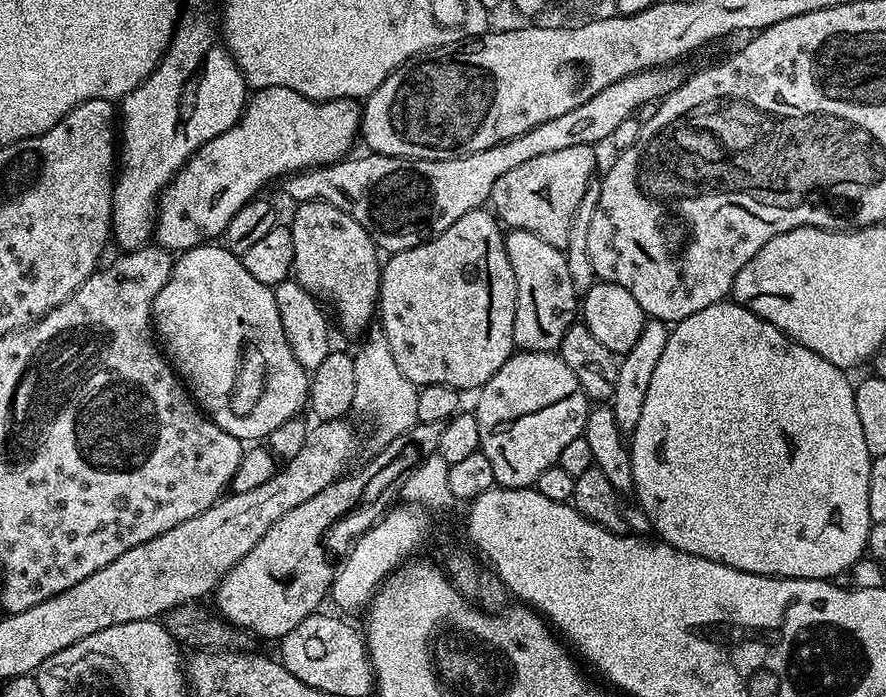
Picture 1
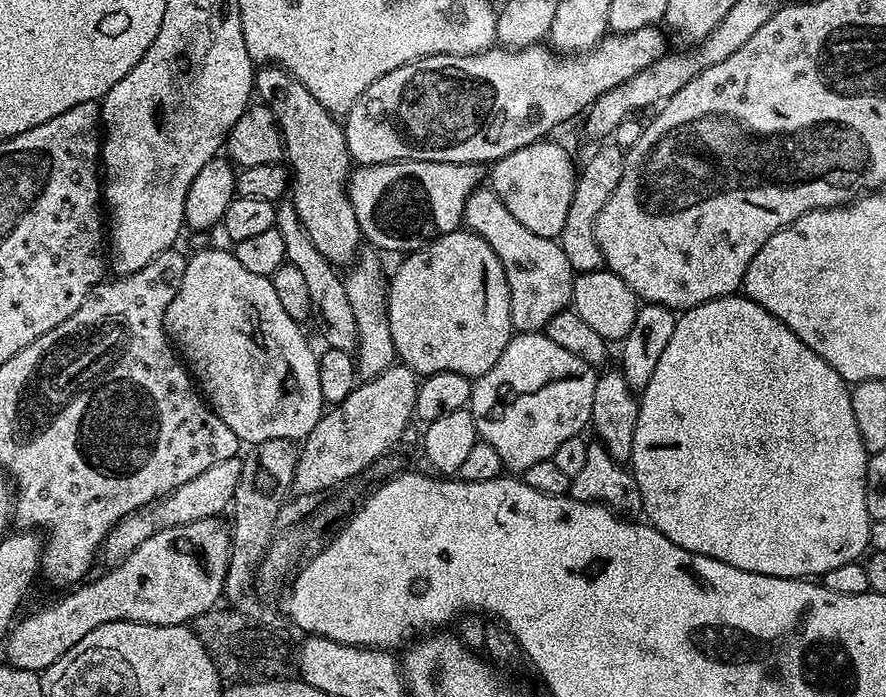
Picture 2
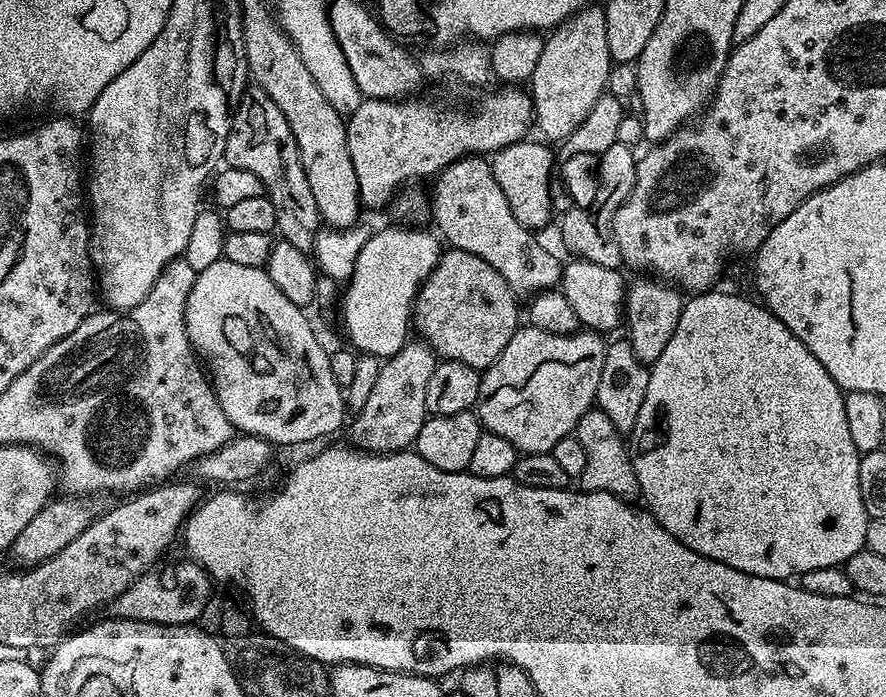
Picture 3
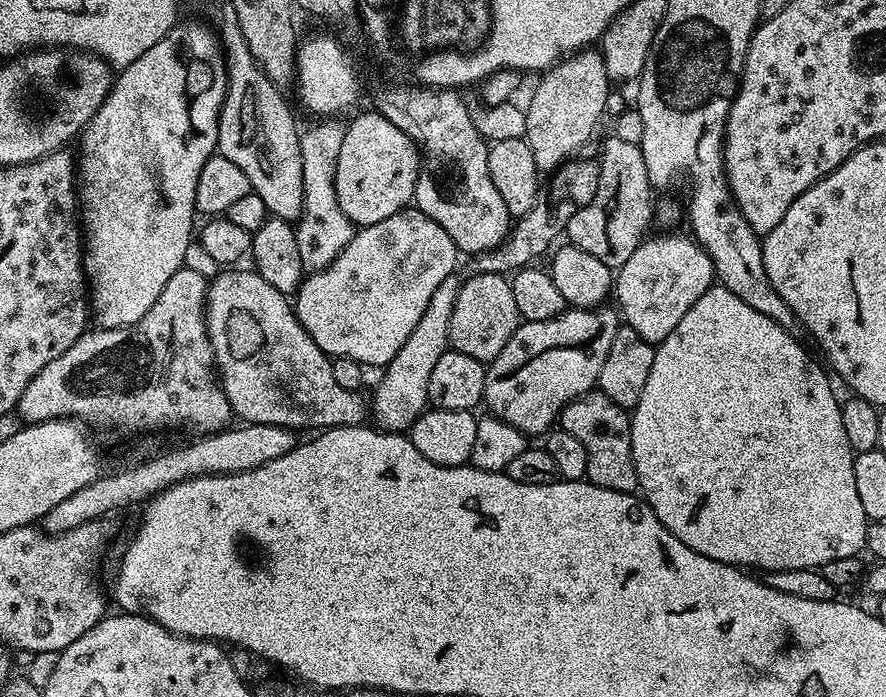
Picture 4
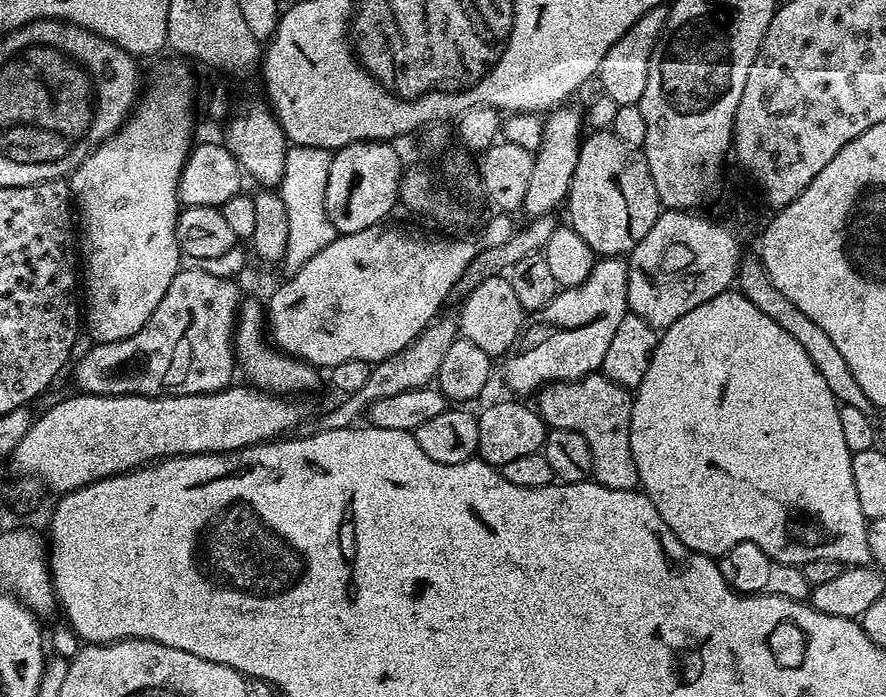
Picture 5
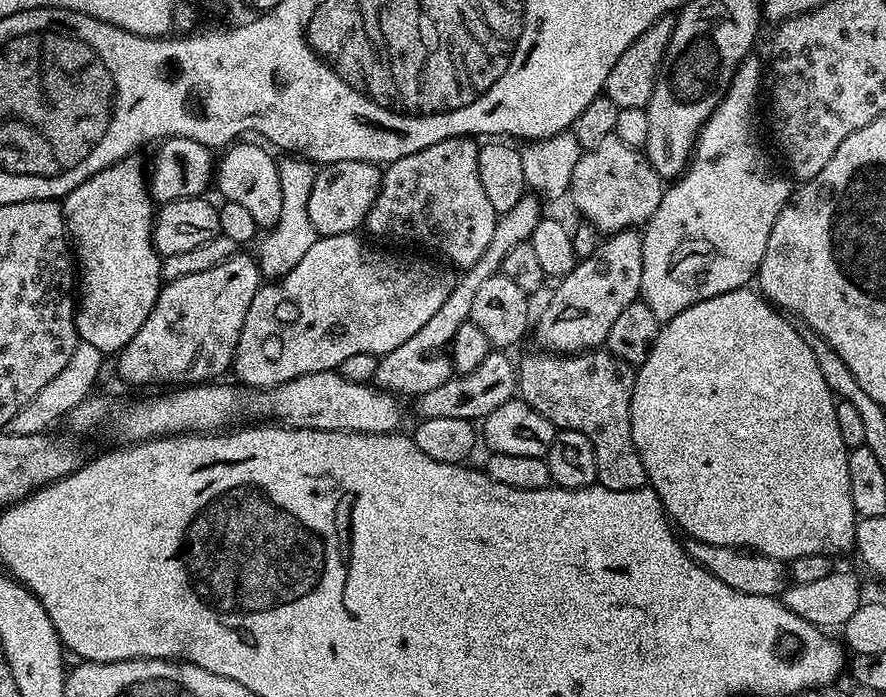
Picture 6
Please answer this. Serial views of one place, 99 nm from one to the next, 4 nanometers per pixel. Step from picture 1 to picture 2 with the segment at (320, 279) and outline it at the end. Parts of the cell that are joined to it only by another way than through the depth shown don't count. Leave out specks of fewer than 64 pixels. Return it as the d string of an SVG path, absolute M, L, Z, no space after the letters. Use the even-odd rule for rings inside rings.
M261 67L254 76L254 92L276 115L287 155L296 156L290 200L296 205L306 232L310 234L314 246L318 246L320 253L332 264L351 265L361 251L362 237L354 206L348 197L347 187L354 161L346 142L344 124L336 121L339 119L328 112L326 106L322 106L322 102L318 102L318 98L314 98L314 94L310 94L310 90L302 86L294 74L282 67Z

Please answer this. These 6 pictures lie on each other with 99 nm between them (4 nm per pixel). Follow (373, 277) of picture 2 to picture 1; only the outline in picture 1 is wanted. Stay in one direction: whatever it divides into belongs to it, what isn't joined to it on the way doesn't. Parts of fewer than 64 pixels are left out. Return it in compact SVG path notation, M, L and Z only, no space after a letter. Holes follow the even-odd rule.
M369 331L368 341L354 352L354 374L358 374L358 383L354 389L352 412L369 412L376 419L377 445L383 446L418 423L418 388L410 382L410 378L406 378L406 374L402 374L402 370L398 370L397 364L394 363L394 354L390 354L390 346L384 341L383 331L375 331Z

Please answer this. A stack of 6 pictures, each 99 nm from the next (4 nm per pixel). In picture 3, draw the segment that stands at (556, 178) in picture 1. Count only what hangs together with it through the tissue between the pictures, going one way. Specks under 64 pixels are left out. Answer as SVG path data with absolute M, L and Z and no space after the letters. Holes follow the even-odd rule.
M525 138L517 144L498 150L490 160L494 178L498 186L502 186L502 194L506 194L506 202L510 202L510 210L514 210L514 218L518 218L518 222L522 222L522 226L529 230L542 227L552 216L552 156L554 160L554 152L553 149L552 152L548 149L551 147L547 143L539 143L535 144L532 138Z

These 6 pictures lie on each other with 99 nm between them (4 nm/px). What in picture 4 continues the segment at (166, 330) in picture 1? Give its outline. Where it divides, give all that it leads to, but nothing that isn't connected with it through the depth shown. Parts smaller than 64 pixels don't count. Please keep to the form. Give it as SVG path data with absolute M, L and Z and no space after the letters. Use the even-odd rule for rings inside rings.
M224 270L220 275L211 277L204 306L208 337L216 356L220 383L224 385L224 393L233 413L249 424L273 424L297 430L327 430L363 425L370 412L369 405L360 392L342 390L342 386L334 382L330 357L298 322L295 307L289 297L274 290L270 282L266 282L266 278L259 276L255 270L236 271L240 270Z

